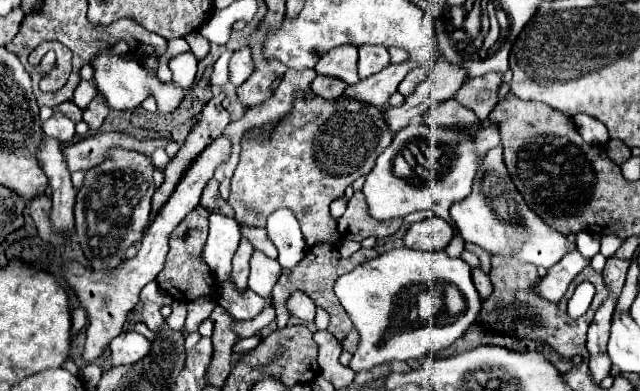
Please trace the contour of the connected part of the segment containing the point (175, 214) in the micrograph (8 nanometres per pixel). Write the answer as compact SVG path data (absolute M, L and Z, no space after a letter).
M219 136L219 138L215 138L211 142L211 146L207 146L193 160L193 164L189 164L189 168L185 170L183 178L175 186L175 190L169 196L169 200L165 202L165 206L153 216L153 222L151 222L151 226L145 232L145 238L141 242L139 254L133 260L127 260L125 264L121 264L113 274L95 272L95 270L89 270L89 268L85 268L85 266L81 266L77 262L69 262L69 264L63 266L65 280L77 292L77 296L81 300L81 306L85 306L87 316L89 316L87 342L85 342L85 350L83 350L83 360L85 362L95 362L109 348L109 342L117 334L121 334L121 328L123 328L123 322L125 322L129 310L139 302L141 288L147 282L155 280L157 274L161 272L161 266L165 266L165 256L169 252L169 234L199 204L201 192L207 186L207 182L213 178L215 168L219 164L225 164L225 160L229 160L229 156L231 156L231 140L227 136Z

